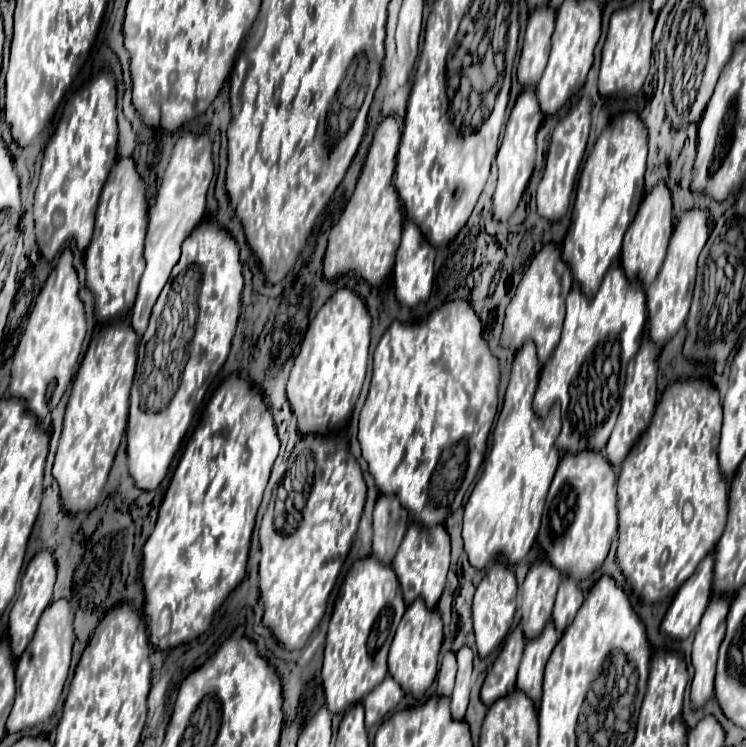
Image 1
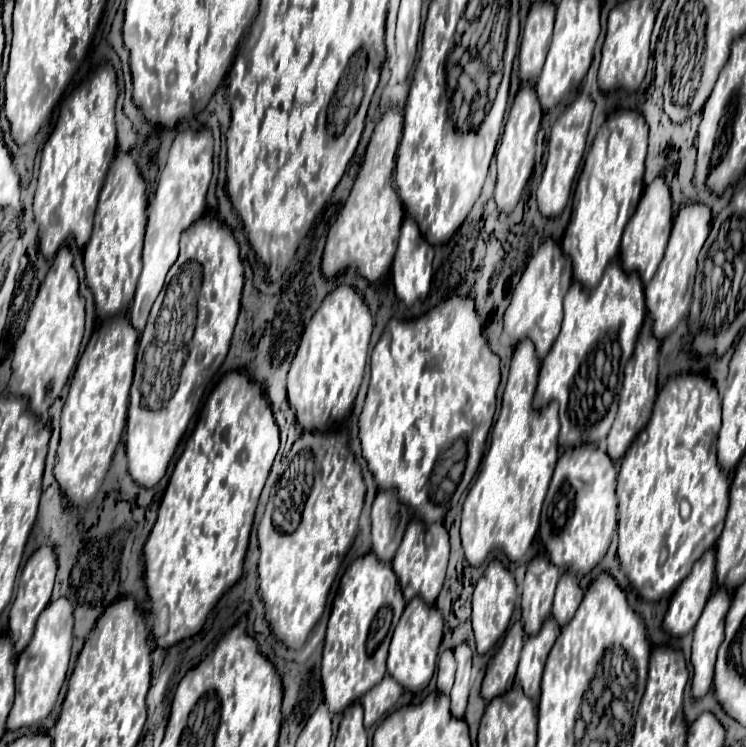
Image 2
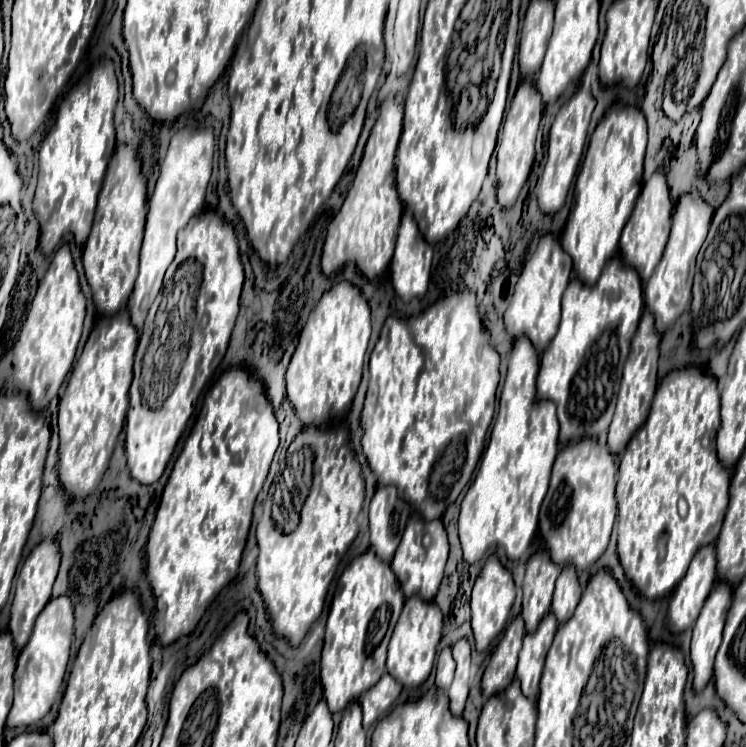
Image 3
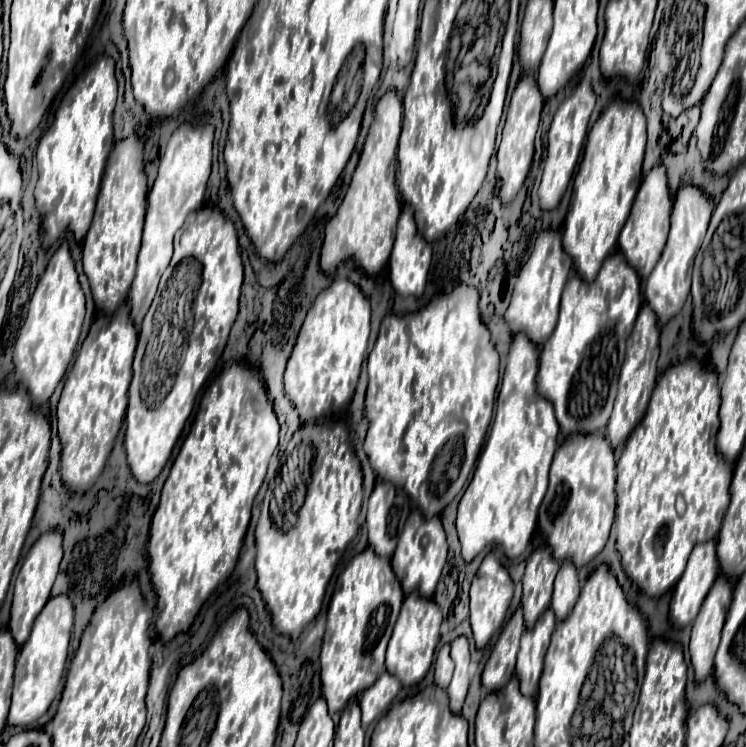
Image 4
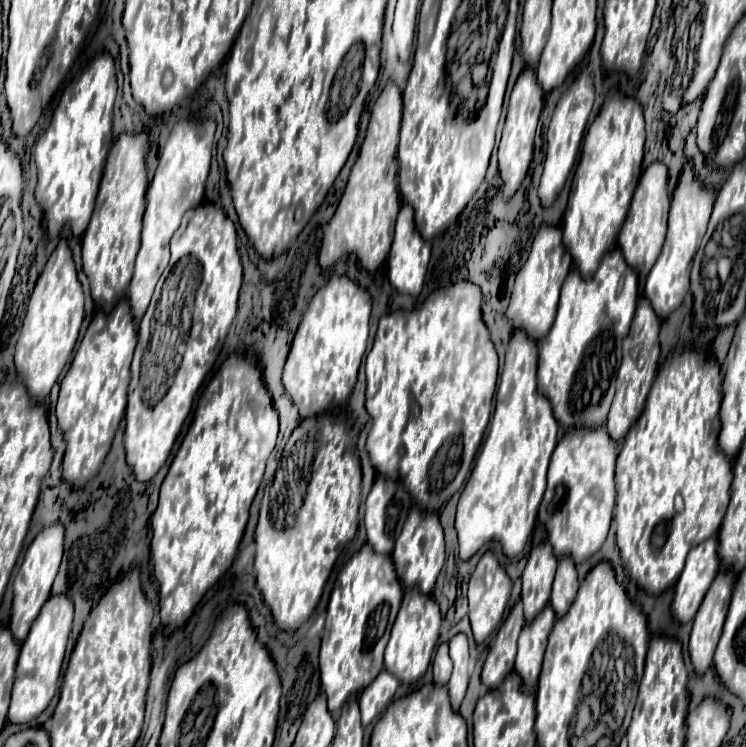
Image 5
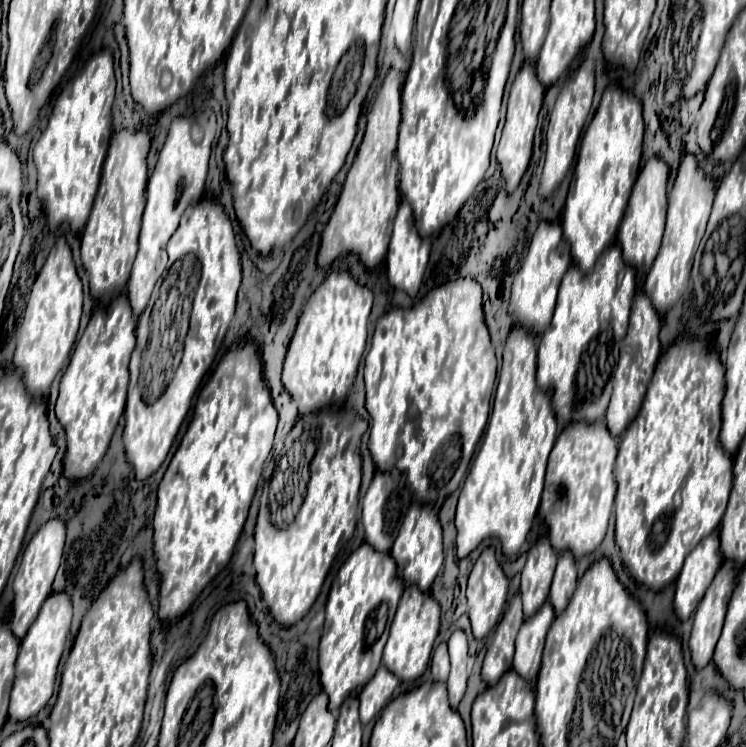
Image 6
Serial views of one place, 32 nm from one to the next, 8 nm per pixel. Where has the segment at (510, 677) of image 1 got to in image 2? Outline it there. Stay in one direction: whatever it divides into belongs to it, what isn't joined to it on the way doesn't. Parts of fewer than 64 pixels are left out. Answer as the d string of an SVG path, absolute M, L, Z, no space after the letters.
M518 620L508 628L498 652L492 656L486 668L486 676L482 682L482 698L486 702L510 690L522 650L522 640L524 640L524 626Z

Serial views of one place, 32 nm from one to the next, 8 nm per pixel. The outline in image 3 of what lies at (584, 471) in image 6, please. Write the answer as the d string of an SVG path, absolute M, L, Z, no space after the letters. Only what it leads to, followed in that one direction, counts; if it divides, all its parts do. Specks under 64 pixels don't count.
M578 440L578 444L566 444L558 452L552 468L550 488L540 508L540 532L556 564L560 566L572 564L576 570L586 570L606 550L616 518L614 488L616 488L616 458L608 450L608 446L602 444L600 440Z

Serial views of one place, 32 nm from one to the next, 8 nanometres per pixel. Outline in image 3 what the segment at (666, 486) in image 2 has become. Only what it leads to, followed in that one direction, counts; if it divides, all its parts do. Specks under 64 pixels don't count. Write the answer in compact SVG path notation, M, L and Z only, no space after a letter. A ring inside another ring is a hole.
M686 366L686 368L678 368L678 370L672 370L668 372L656 394L654 394L654 400L652 400L652 406L650 406L650 414L646 418L646 422L638 428L638 432L630 438L626 450L622 452L620 456L620 466L618 466L618 486L616 486L616 498L618 498L618 556L620 556L620 564L626 572L626 576L634 582L634 586L646 596L646 598L660 598L668 592L672 592L678 584L678 580L682 580L682 576L686 574L688 570L688 564L694 556L694 552L698 550L698 546L704 546L704 544L710 544L718 538L720 534L720 528L722 528L722 520L724 520L724 514L726 514L726 508L728 508L728 486L730 486L730 470L718 460L718 454L716 454L716 434L718 434L718 428L720 428L720 392L716 388L716 378L712 374L706 374L702 372L700 368L692 368L692 366ZM678 498L686 498L688 502L688 514L686 518L680 518L678 516L678 510L676 510L676 502Z

